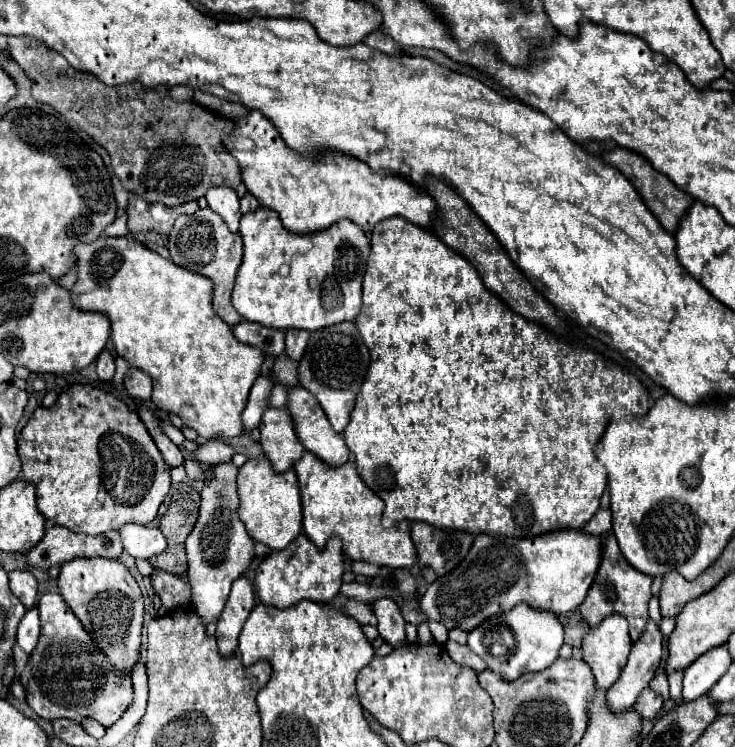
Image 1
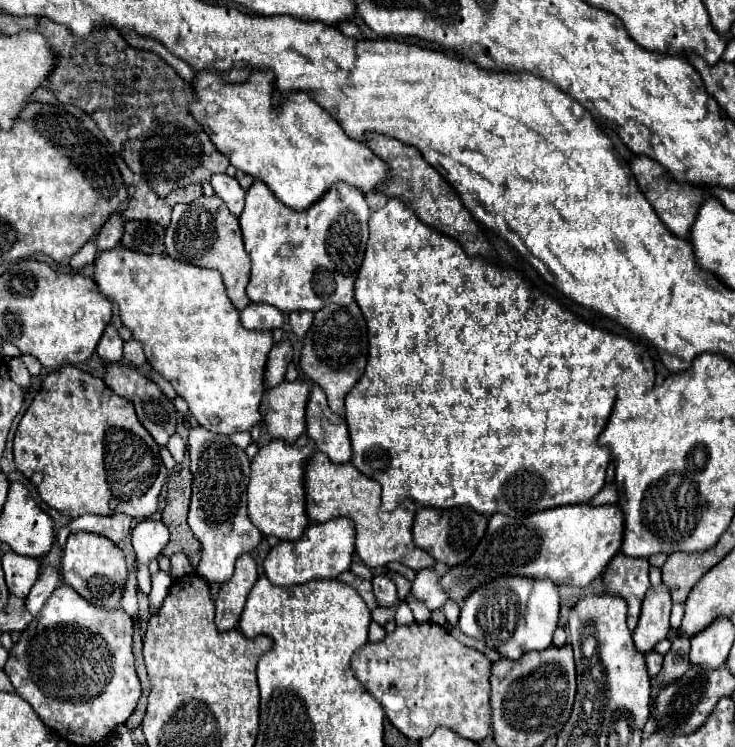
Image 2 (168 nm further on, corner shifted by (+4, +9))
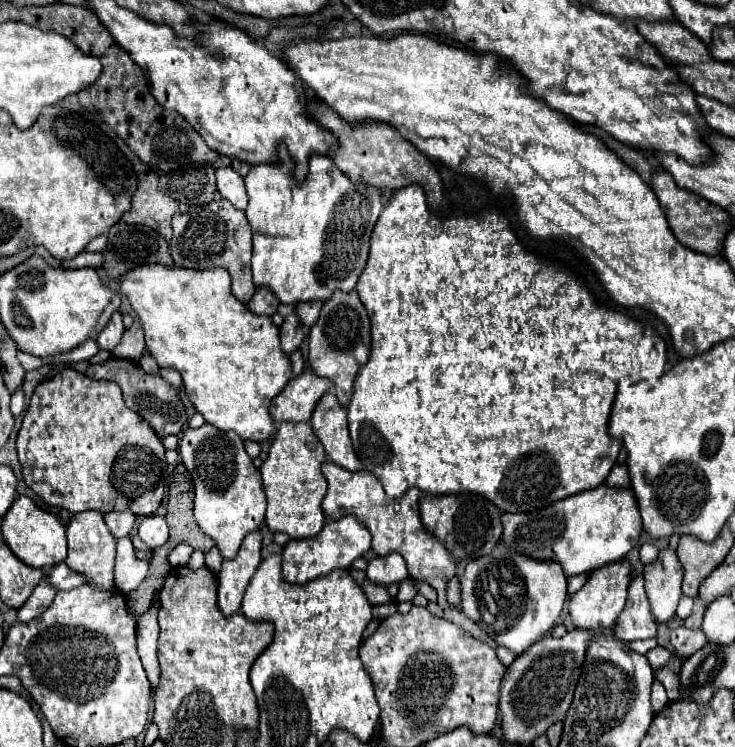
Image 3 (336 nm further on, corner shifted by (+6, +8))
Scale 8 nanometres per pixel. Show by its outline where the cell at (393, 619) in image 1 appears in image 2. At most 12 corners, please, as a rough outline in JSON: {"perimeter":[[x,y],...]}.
{"perimeter":[[376,574],[374,596],[382,608],[398,604],[396,584],[388,574]]}

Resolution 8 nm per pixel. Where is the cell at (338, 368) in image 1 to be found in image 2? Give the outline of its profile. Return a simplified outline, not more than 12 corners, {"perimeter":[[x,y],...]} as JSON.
{"perimeter":[[356,302],[326,304],[304,336],[300,368],[332,412],[368,360]]}

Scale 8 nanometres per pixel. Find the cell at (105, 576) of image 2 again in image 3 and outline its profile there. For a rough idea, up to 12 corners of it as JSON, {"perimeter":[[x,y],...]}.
{"perimeter":[[102,513],[66,525],[66,565],[98,589],[114,587],[116,539]]}

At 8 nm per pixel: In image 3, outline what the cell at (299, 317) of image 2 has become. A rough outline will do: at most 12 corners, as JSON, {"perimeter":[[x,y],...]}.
{"perimeter":[[310,301],[296,307],[304,327],[314,325],[322,301]]}

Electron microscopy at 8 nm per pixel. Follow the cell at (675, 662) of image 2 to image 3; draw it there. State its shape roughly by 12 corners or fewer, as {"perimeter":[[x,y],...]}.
{"perimeter":[[672,629],[678,659],[688,659],[706,645],[700,629]]}

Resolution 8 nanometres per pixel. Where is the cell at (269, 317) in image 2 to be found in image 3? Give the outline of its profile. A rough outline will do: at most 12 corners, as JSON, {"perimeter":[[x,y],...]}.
{"perimeter":[[258,289],[248,301],[254,315],[276,313],[280,301],[268,289]]}

